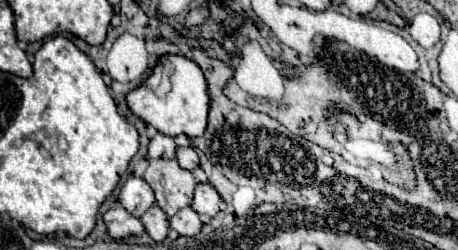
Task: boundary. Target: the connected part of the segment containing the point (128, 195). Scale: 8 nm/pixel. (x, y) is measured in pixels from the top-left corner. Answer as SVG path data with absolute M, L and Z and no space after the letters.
M129 177L121 191L119 191L119 203L133 215L133 217L141 217L153 203L155 203L155 197L153 197L153 191L151 187L139 179L139 177Z

